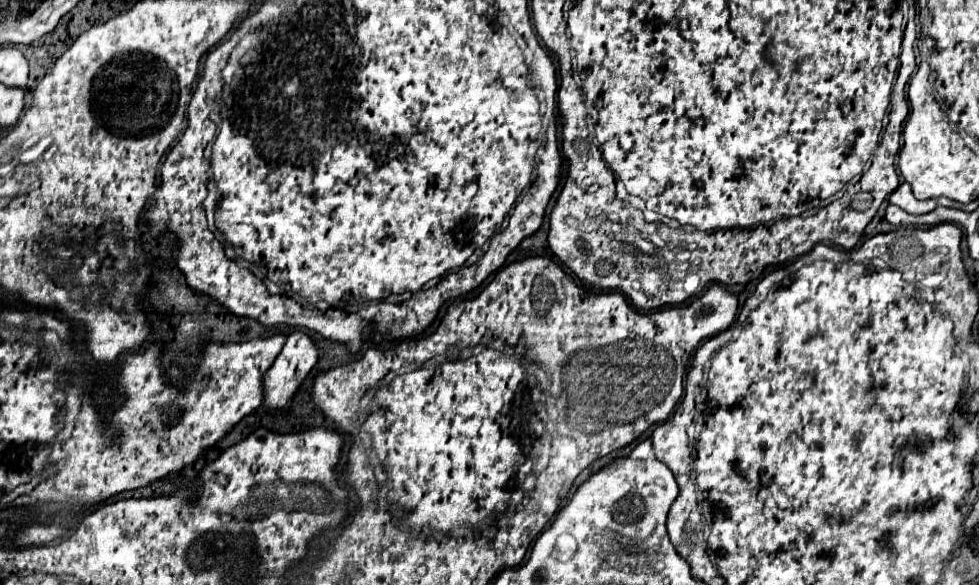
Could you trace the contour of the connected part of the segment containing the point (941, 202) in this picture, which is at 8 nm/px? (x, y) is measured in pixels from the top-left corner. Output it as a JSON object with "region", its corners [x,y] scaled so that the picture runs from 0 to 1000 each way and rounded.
{"region":[[[922,311],[910,335],[908,335],[908,345],[926,359],[928,366],[945,366],[945,362],[951,362],[955,359],[957,352],[965,352],[965,356],[980,356],[982,349],[980,345],[973,345],[973,342],[967,342],[967,338],[953,338],[953,342],[937,342],[931,328],[931,318],[926,311]]]}

